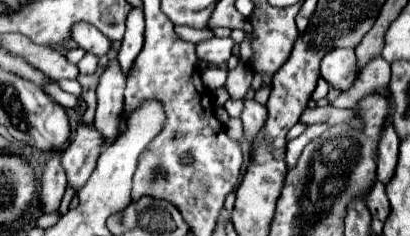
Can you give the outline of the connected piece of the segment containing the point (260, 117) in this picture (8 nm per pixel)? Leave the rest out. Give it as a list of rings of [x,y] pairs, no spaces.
[[[247,99],[243,101],[245,109],[241,113],[241,121],[243,121],[243,133],[247,137],[247,141],[253,145],[253,141],[257,139],[259,131],[265,125],[267,119],[267,109],[263,105],[259,105],[255,99]]]

